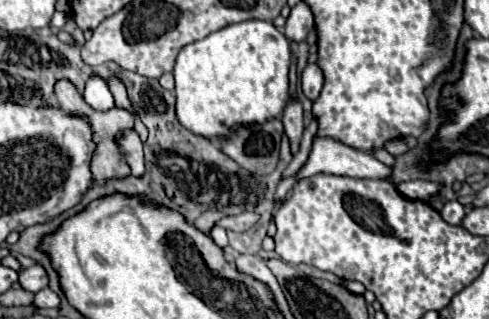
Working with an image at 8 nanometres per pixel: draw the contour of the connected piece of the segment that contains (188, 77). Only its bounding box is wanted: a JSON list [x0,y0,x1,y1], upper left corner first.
[176,21,292,139]

